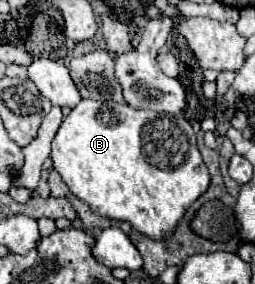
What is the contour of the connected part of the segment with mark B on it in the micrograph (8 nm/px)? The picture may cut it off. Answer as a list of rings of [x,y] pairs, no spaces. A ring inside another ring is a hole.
[[[82,100],[72,108],[52,140],[52,160],[54,170],[60,172],[70,192],[84,200],[94,214],[110,220],[126,220],[134,230],[152,240],[172,236],[190,204],[210,186],[210,172],[198,152],[196,134],[182,114],[134,110],[128,104],[116,102]]]

